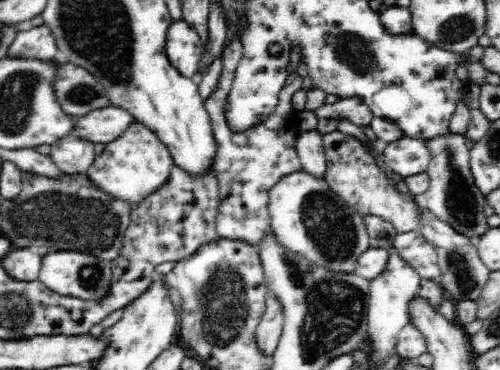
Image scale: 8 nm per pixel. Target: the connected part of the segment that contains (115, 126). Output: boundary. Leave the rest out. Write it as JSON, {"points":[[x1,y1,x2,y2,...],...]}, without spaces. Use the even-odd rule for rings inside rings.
{"points":[[122,107,96,109,86,116,76,119,75,134,94,143,110,143,120,139,130,125,138,123,137,118]]}

